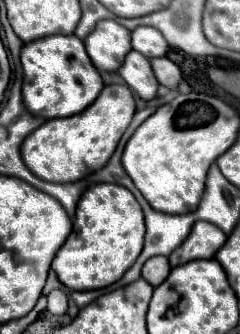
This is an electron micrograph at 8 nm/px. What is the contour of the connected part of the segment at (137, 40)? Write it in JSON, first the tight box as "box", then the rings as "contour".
{"box":[131,26,169,60],"contour":[[[151,26],[135,28],[131,32],[131,46],[133,46],[133,50],[137,50],[139,54],[143,54],[149,60],[165,56],[165,52],[169,48],[163,34],[157,28],[151,28]]]}

